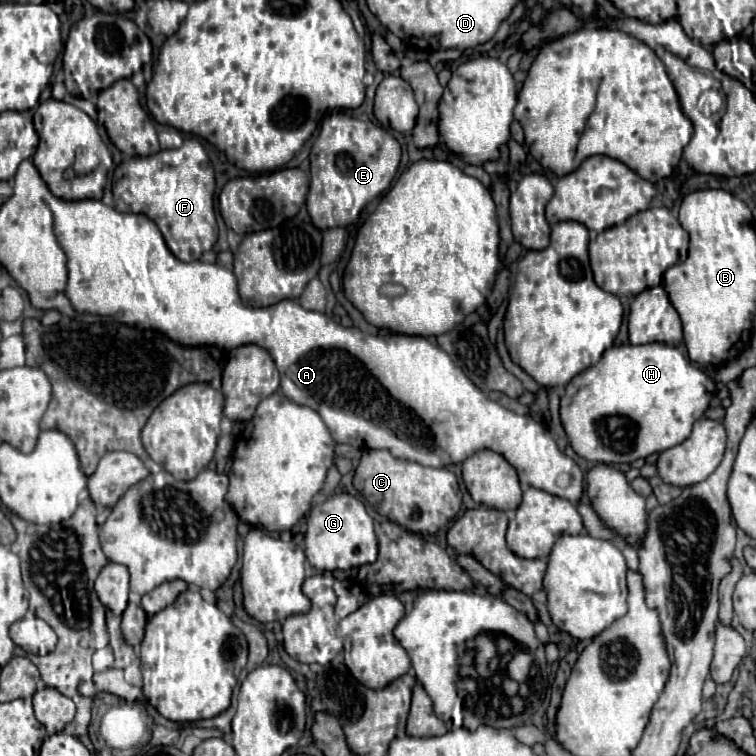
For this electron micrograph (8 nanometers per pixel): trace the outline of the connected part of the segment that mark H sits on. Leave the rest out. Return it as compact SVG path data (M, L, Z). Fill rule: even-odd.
M666 343L620 345L606 349L594 367L582 371L566 385L566 395L560 401L560 419L572 449L580 457L596 463L632 463L682 443L690 435L694 421L708 409L712 395L714 381L692 367L676 347Z

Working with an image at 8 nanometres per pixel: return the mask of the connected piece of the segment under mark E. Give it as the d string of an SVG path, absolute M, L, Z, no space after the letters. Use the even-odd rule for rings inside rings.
M344 113L328 115L310 151L310 193L306 199L312 223L318 229L348 225L360 211L384 193L400 165L400 143L380 125Z

